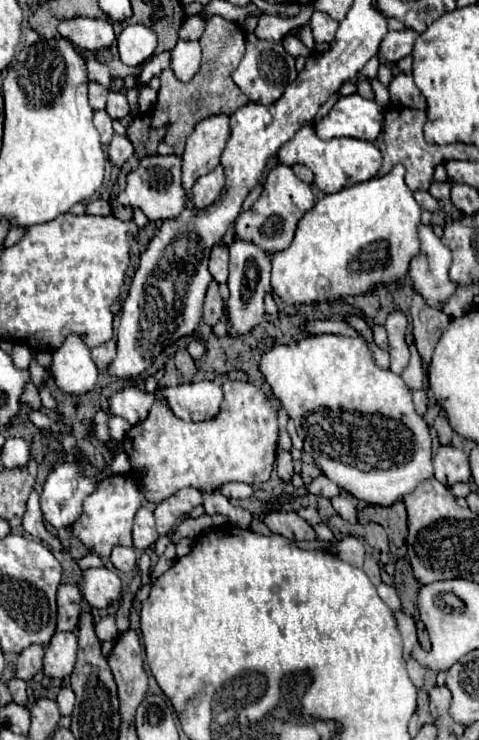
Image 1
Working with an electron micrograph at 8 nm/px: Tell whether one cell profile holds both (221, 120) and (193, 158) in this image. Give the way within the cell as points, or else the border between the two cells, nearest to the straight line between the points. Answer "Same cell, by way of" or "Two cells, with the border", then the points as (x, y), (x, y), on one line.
Same cell, by way of (217, 142)

